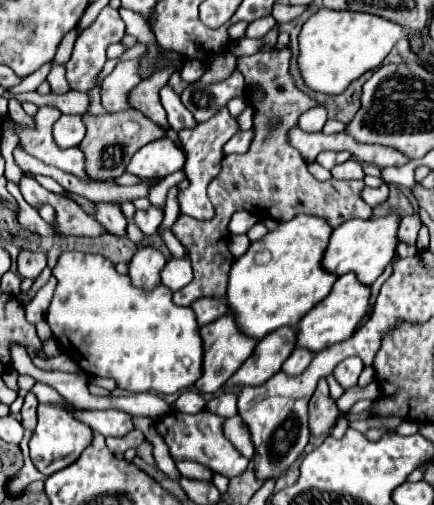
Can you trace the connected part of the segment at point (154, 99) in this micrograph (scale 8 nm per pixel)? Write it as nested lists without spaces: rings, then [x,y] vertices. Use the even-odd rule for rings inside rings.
[[[166,68],[162,72],[156,72],[147,79],[143,79],[138,85],[138,92],[133,89],[130,102],[136,110],[144,112],[150,120],[154,120],[156,124],[168,128],[168,120],[166,120],[166,112],[164,106],[160,106],[160,86],[164,86],[170,78],[170,74],[174,72],[174,68]]]

